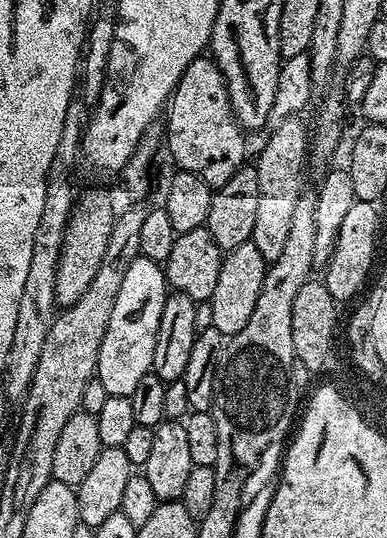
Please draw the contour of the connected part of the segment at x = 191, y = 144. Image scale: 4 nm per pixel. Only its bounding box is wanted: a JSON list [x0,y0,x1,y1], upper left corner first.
[164,58,247,189]

